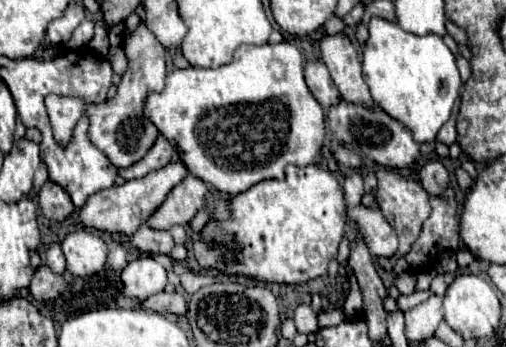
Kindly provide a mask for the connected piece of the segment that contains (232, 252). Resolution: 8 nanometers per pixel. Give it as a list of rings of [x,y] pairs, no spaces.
[[[318,165],[288,167],[284,179],[264,179],[248,191],[230,199],[230,217],[226,221],[210,221],[202,227],[200,239],[192,243],[194,257],[202,269],[214,269],[222,275],[242,275],[264,283],[306,283],[326,273],[328,261],[336,255],[344,237],[346,207],[338,175]]]

